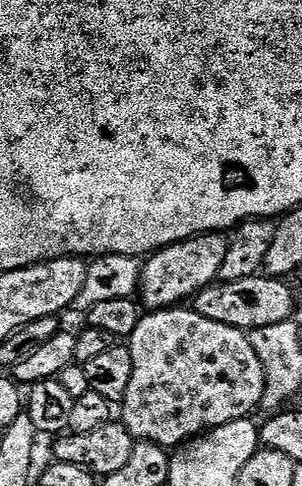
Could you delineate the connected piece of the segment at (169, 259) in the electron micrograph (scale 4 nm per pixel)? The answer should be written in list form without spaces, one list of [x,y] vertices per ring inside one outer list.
[[[223,232],[198,234],[186,238],[183,242],[174,242],[163,250],[157,250],[143,262],[143,271],[137,291],[142,305],[148,311],[165,310],[178,307],[186,300],[194,299],[206,288],[212,286],[221,272],[221,263],[225,260],[228,235]]]

